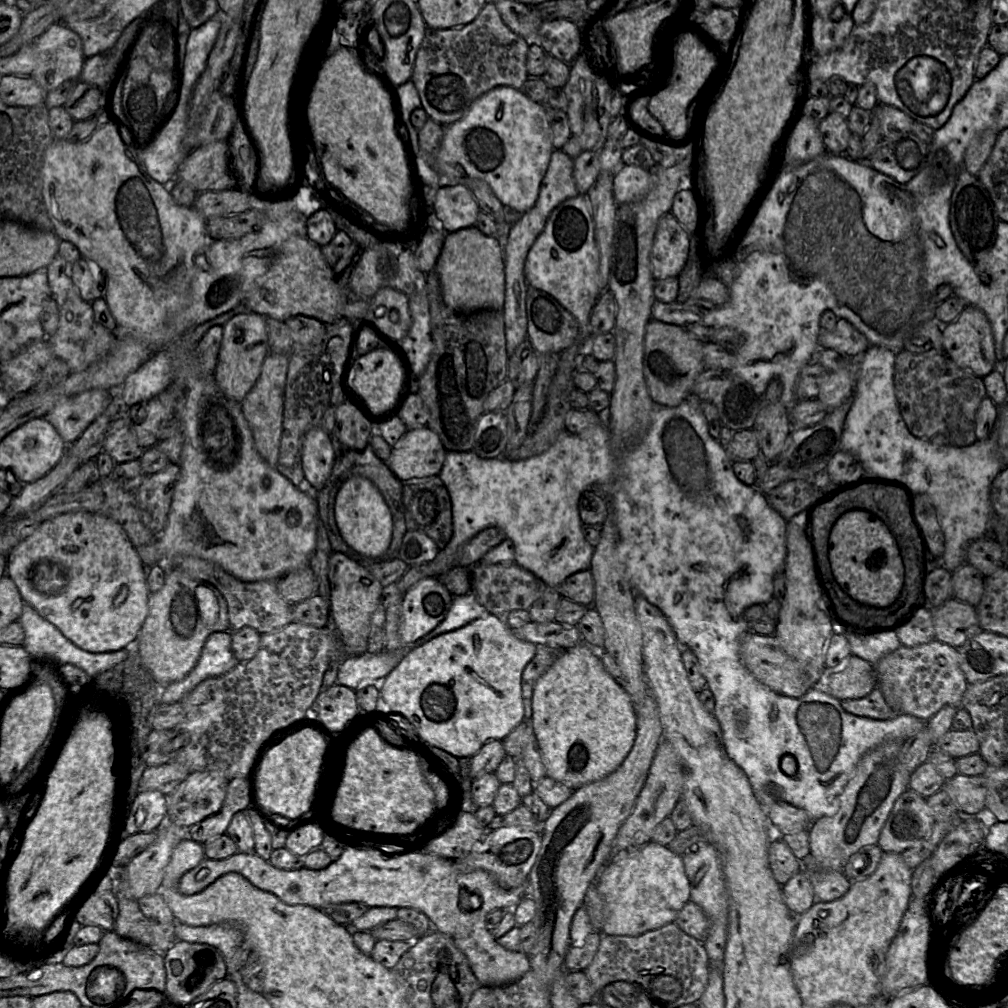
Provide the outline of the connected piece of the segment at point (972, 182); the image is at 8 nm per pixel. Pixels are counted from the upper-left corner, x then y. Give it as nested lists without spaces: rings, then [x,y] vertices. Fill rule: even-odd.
[[[965,169],[960,171],[951,195],[949,220],[959,249],[976,269],[981,280],[988,284],[990,277],[986,273],[986,258],[995,244],[1000,219],[987,189]]]

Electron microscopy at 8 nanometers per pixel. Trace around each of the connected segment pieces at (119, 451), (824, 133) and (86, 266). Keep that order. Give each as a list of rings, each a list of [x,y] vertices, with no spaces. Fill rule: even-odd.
[[[127,411],[121,412],[112,419],[103,451],[111,456],[115,464],[137,460],[143,454],[144,449],[138,444]]]
[[[829,113],[820,123],[819,132],[827,152],[844,155],[852,134],[847,118],[837,113]]]
[[[81,256],[77,261],[71,264],[71,278],[80,295],[80,297],[92,304],[98,298],[103,298],[100,291],[101,281],[99,274],[92,262]]]

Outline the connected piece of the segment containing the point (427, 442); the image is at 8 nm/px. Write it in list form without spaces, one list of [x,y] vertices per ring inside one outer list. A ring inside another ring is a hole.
[[[427,426],[408,428],[394,447],[387,465],[403,483],[439,475],[446,449],[439,436]]]

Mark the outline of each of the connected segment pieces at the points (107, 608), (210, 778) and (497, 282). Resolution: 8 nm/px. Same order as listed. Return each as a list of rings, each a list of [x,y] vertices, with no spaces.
[[[78,511],[41,522],[6,556],[6,574],[14,581],[25,604],[55,625],[77,647],[91,653],[124,649],[138,636],[148,614],[147,567],[125,530],[115,520]]]
[[[197,771],[168,795],[167,820],[188,829],[217,813],[226,797],[229,785],[219,772]]]
[[[476,226],[446,233],[435,269],[445,304],[459,314],[480,310],[503,311],[505,269],[501,244],[496,236],[487,236]]]

